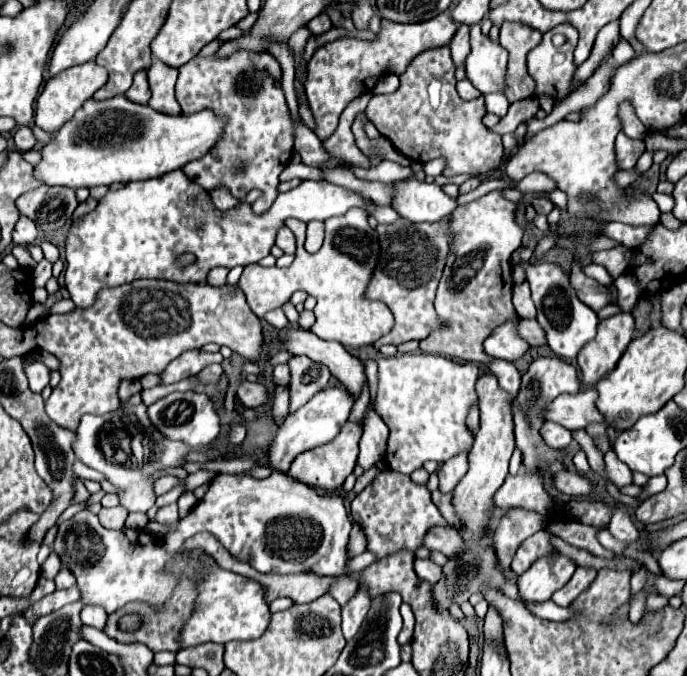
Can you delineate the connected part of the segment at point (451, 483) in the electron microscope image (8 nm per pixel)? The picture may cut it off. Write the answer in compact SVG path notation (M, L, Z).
M461 451L461 455L455 455L451 461L445 461L437 475L439 475L439 489L443 493L449 493L455 489L459 479L467 473L467 451Z

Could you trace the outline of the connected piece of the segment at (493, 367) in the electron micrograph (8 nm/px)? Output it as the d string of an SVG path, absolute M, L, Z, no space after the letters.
M493 359L491 363L487 363L487 369L499 377L499 385L505 391L509 391L511 395L517 395L521 385L521 373L515 369L513 363L503 359Z

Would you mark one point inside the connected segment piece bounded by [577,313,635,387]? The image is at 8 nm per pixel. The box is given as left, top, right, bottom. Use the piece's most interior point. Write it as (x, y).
(599, 357)

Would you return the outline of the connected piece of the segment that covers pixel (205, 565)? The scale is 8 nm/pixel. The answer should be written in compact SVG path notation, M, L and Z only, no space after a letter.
M203 553L197 557L199 569L195 577L195 589L197 589L197 601L193 607L193 613L189 619L185 619L177 641L181 643L181 649L201 645L201 643L227 643L233 639L257 639L263 635L263 631L269 625L271 613L269 605L263 595L263 587L251 579L245 579L233 571L221 569L211 555Z

